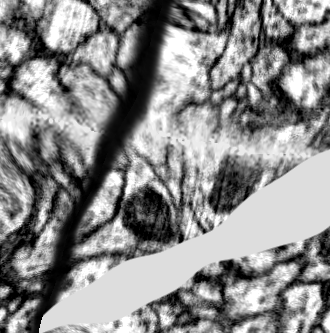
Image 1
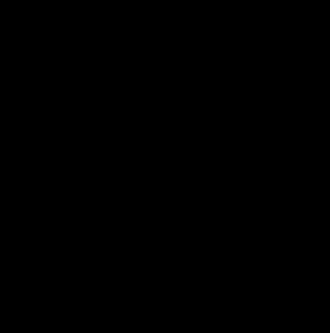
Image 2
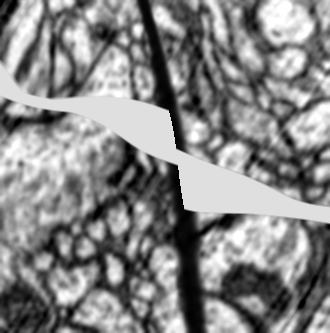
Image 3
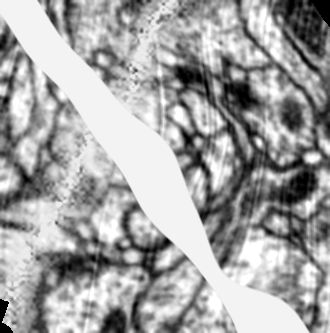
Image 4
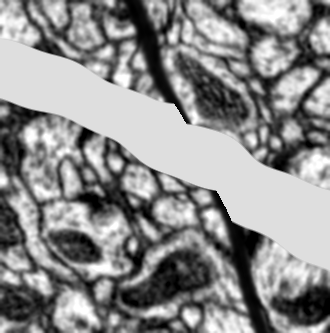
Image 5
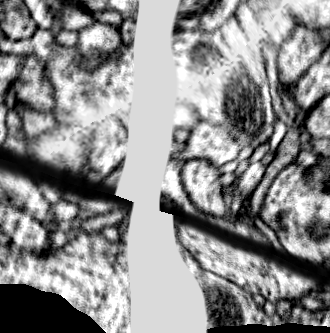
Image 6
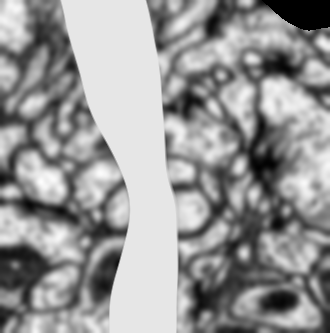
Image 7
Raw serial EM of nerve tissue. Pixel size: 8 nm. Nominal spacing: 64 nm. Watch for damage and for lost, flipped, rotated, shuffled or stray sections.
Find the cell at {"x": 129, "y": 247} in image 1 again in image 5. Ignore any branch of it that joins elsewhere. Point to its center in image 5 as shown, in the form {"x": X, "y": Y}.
{"x": 181, "y": 271}

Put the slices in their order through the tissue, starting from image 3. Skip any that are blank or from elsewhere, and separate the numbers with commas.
3, 7, 4, 5, 6, 1

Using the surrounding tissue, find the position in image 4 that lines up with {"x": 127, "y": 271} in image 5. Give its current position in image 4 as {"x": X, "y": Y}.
{"x": 283, "y": 165}

